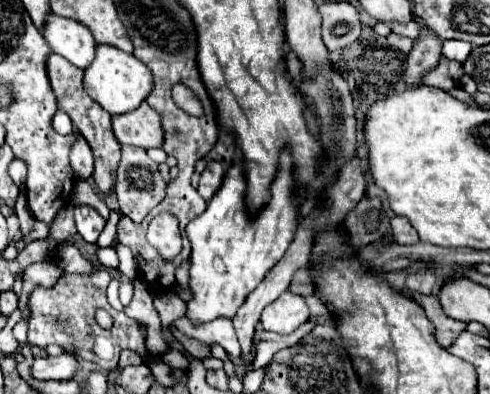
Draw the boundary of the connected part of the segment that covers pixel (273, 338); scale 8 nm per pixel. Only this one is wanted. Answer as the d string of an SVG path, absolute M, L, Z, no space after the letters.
M310 317L304 325L300 325L294 333L290 335L280 335L280 333L272 333L272 331L264 331L260 337L258 337L258 343L256 343L256 355L254 355L254 361L252 361L252 367L250 369L258 369L258 367L264 367L272 361L274 353L280 351L280 349L286 349L290 345L296 345L304 335L308 335L316 325L316 319Z

